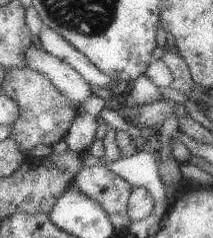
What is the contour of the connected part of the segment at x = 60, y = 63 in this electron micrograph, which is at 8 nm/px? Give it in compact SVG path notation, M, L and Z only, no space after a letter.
M31 45L25 57L27 67L47 75L55 83L55 87L65 97L71 98L71 101L81 105L93 95L92 85L72 65L49 53L43 46Z

